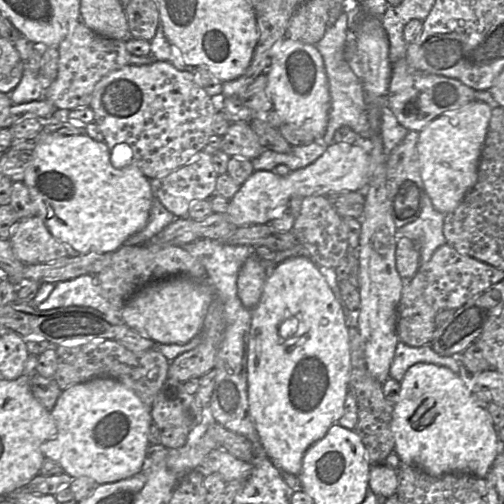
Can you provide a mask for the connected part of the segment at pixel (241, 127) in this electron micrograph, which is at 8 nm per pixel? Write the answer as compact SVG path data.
M246 122L231 123L225 135L222 136L222 143L221 150L230 157L251 161L264 152L257 135Z

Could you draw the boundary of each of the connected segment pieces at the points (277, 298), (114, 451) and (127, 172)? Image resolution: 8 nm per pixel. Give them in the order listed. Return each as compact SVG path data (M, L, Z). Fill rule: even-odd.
M308 256L287 258L271 267L265 280L262 295L257 306L252 310L252 323L248 349L248 403L260 443L272 463L281 471L298 475L302 468L302 459L307 449L322 439L329 428L337 423L344 413L344 402L350 389L350 342L349 327L340 302L333 294L325 276L313 260Z
M95 378L63 390L51 415L57 434L42 443L45 458L59 463L72 478L89 477L97 485L130 478L142 471L149 446L151 408L122 383L111 378Z
M88 135L50 136L43 143L38 144L31 155L32 159L26 169L23 182L28 187L32 199L37 205L37 215L43 220L50 233L56 239L70 245L79 254L88 254L90 252L113 253L123 246L130 236L141 231L146 226L154 198L150 179L133 163L124 168L114 167L110 150L104 142L97 142Z

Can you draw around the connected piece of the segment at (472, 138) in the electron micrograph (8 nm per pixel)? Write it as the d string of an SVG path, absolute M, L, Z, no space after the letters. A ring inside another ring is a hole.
M473 100L457 110L440 115L419 132L417 151L420 175L425 192L437 211L448 214L457 208L477 182L478 166L491 116L489 104Z

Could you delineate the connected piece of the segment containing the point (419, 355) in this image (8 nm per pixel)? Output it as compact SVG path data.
M399 341L390 366L389 375L400 383L406 371L416 363L430 363L443 366L456 374L459 374L460 371L460 362L457 356L441 356L430 345L411 347Z

